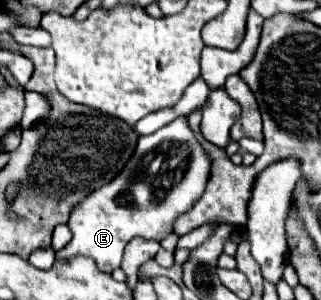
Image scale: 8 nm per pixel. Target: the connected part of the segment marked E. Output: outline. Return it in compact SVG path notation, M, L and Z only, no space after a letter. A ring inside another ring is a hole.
M188 116L172 120L154 134L140 136L126 168L108 184L90 192L84 200L80 200L80 204L76 204L68 220L72 240L56 252L56 260L90 256L102 272L114 272L120 268L124 248L132 238L142 236L160 242L172 234L172 222L194 208L206 188L208 176L210 160L192 132ZM146 154L152 154L152 160L142 164L142 156Z

